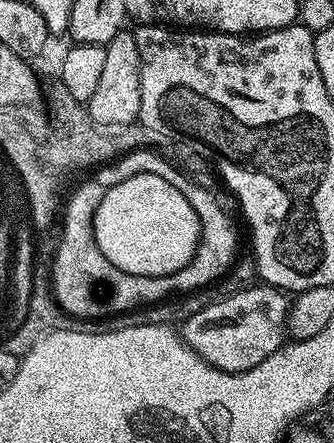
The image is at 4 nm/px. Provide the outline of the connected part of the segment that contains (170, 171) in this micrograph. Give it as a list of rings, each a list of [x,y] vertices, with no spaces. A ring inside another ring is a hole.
[[[144,148],[132,150],[118,158],[116,162],[96,171],[95,177],[106,188],[119,184],[123,180],[131,180],[131,176],[154,174],[163,176],[183,196],[187,196],[187,204],[195,208],[201,221],[201,241],[190,265],[179,268],[179,272],[171,272],[167,276],[140,276],[131,272],[123,272],[107,260],[107,256],[99,251],[94,238],[94,225],[89,224],[89,212],[73,210],[73,202],[65,202],[61,214],[63,228],[57,238],[53,264],[50,267],[50,281],[53,295],[66,314],[75,318],[94,320],[99,316],[116,316],[126,310],[138,306],[150,306],[153,302],[165,302],[167,299],[183,294],[192,294],[194,290],[204,290],[206,286],[217,283],[233,269],[238,257],[237,237],[239,230],[236,225],[229,230],[221,228],[213,218],[221,218],[227,213],[226,207],[217,203],[217,198],[209,190],[204,190],[197,182],[192,182],[185,174],[180,174],[160,153]]]

